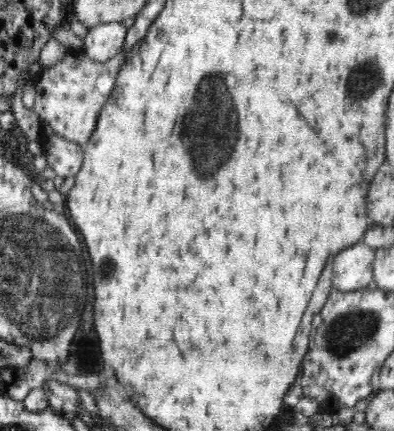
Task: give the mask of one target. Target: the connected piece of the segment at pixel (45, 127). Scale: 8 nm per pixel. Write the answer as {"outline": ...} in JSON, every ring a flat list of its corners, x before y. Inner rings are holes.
{"outline":[[41,121,42,132,38,142,45,151,47,166,51,167,59,177,73,177,81,169,83,163,82,146,69,141,49,126,49,122]]}

